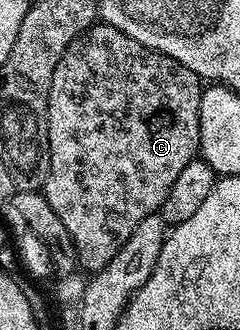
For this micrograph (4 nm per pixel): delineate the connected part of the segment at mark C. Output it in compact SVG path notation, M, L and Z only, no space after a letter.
M95 23L89 26L85 33L79 35L67 47L64 55L60 55L60 63L56 63L56 71L52 71L52 87L48 91L48 111L46 112L50 170L40 191L48 199L48 207L52 207L52 211L56 211L58 218L64 222L64 227L68 227L68 235L72 235L72 243L76 247L78 264L83 270L87 269L87 274L93 275L104 267L108 267L112 255L116 255L116 251L120 251L120 247L128 243L128 235L136 231L140 219L148 219L148 215L161 210L164 199L168 199L168 191L172 183L176 183L177 177L180 176L180 171L184 171L184 167L188 167L188 163L192 163L199 156L200 99L203 88L202 78L188 71L188 67L176 63L176 59L136 43L136 39L124 35L124 31L105 23Z

